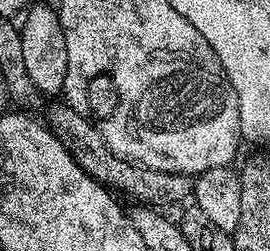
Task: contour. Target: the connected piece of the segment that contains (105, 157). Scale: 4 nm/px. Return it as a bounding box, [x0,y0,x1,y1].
[47,101,194,209]

